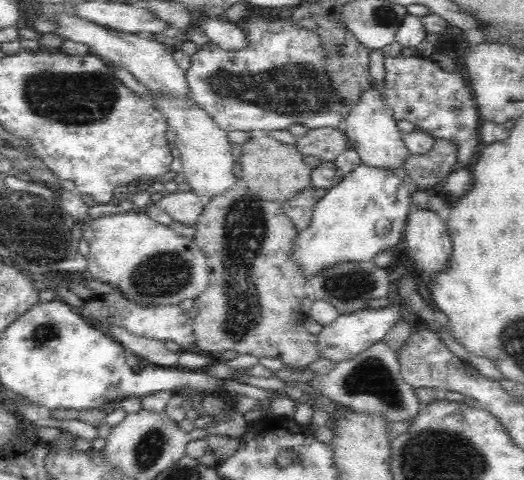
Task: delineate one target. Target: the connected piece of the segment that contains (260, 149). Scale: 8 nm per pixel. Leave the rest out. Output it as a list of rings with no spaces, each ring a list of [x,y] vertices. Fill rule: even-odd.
[[[268,133],[260,138],[252,137],[239,147],[237,160],[242,165],[242,182],[260,199],[282,204],[311,185],[313,169],[304,162],[296,145],[286,145]]]

